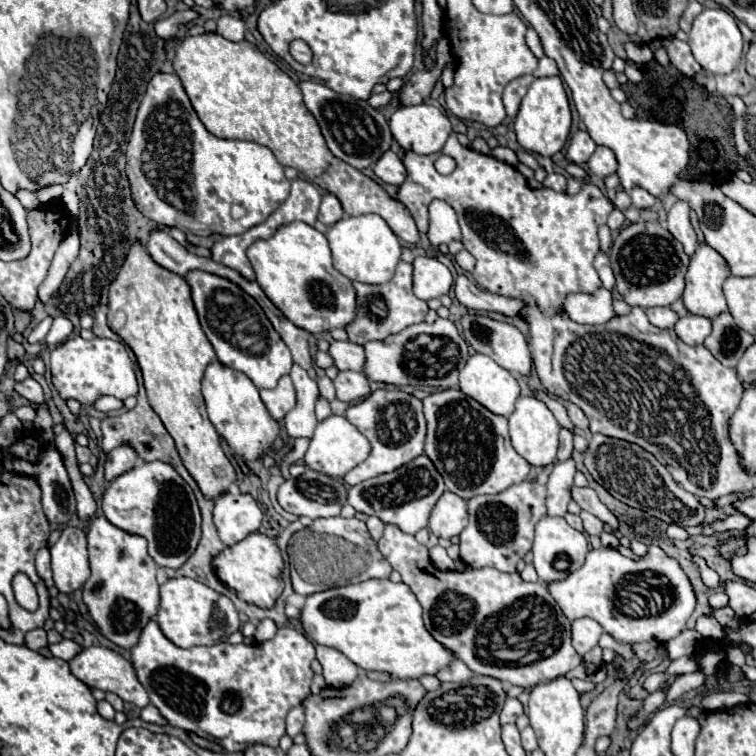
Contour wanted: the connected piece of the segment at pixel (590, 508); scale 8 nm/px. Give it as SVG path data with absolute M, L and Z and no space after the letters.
M572 487L572 499L588 513L596 515L604 525L612 527L614 531L618 531L618 519L608 511L608 507L604 503L600 503L600 499L596 497L596 491L592 491L590 487Z

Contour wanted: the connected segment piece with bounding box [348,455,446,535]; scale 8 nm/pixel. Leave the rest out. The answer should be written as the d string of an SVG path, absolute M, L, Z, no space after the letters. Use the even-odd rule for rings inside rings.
M420 455L392 473L384 473L350 487L348 503L364 515L376 515L384 523L398 525L402 531L414 535L418 529L424 529L428 525L430 511L444 493L444 489L446 487L442 475L436 471L434 463L426 455Z

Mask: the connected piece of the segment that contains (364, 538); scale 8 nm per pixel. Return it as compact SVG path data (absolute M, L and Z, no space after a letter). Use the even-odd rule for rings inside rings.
M356 517L314 519L304 531L298 531L292 536L287 552L292 587L300 595L312 595L332 587L360 583L366 579L388 579L392 573L392 565L380 555L378 545L368 533L364 521Z

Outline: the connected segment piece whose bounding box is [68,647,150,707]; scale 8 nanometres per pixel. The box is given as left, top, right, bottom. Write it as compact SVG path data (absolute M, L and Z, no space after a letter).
M88 647L88 649L82 649L74 659L68 661L70 665L70 671L74 677L78 677L82 683L86 683L88 687L96 687L96 689L102 689L102 691L110 691L110 693L116 693L122 701L130 701L138 707L146 707L150 703L144 687L140 685L136 673L134 673L134 667L132 663L122 657L120 653L108 649L108 647Z

